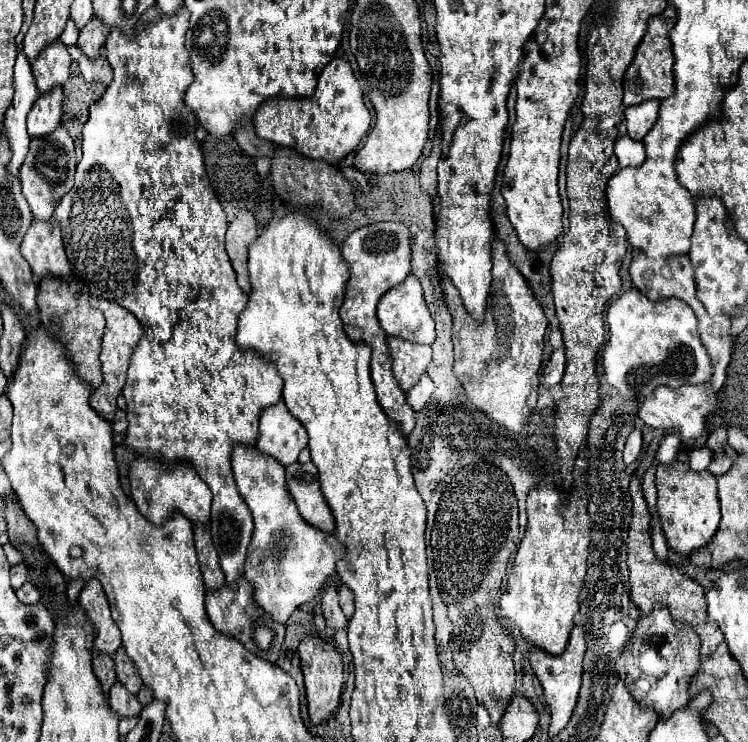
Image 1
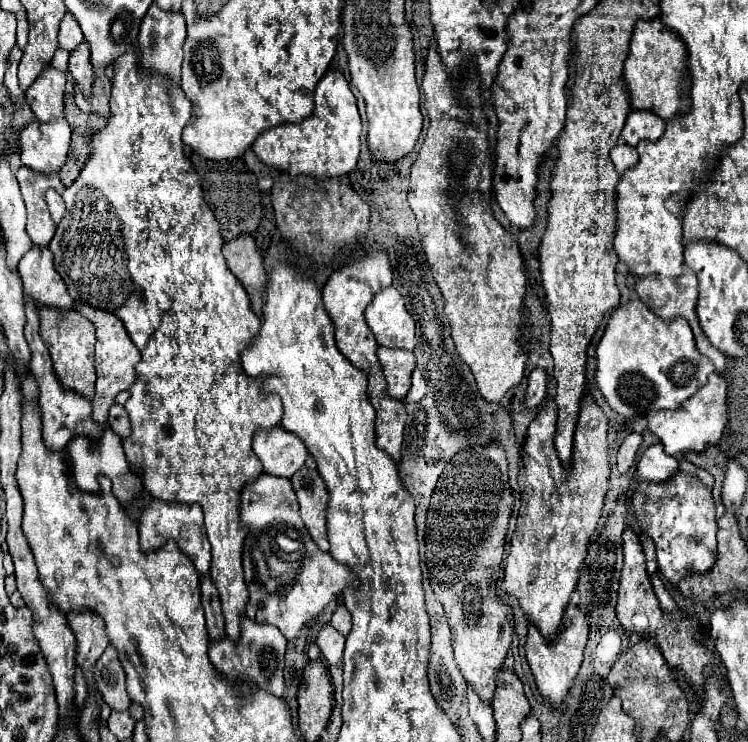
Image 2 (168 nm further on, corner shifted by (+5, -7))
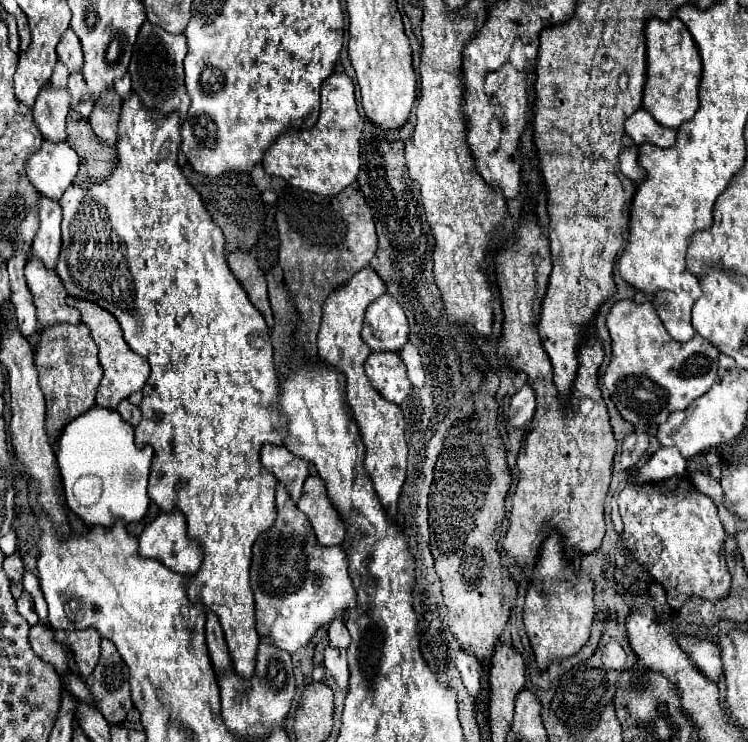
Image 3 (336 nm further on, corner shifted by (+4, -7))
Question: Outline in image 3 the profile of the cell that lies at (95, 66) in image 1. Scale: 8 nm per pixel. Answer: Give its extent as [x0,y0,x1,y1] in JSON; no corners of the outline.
[89,91,121,147]

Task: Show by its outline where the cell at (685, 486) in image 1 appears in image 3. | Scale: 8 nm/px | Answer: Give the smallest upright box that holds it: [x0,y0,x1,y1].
[619,477,731,609]

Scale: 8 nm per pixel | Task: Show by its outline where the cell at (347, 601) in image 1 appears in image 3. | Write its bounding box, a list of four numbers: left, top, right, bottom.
[329,617,349,649]

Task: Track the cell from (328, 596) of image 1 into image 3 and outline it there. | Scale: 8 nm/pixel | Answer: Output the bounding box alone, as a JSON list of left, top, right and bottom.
[325,647,349,691]

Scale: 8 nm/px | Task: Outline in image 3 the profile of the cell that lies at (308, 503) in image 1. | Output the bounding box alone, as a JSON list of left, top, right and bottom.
[297,475,345,545]

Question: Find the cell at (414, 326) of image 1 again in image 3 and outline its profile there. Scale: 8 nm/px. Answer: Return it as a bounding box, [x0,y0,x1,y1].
[361,293,409,351]

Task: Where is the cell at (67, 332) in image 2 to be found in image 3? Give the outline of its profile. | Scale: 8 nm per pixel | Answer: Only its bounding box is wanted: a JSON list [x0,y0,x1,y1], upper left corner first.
[35,323,103,445]

